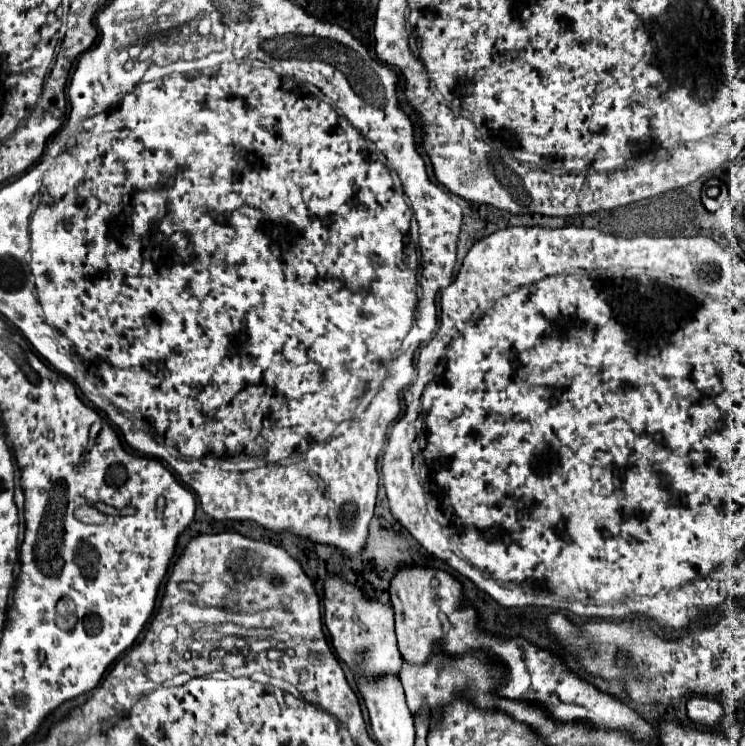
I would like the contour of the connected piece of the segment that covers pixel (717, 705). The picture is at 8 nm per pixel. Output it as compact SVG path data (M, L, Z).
M693 695L687 701L687 715L691 721L701 725L717 725L723 715L723 705L719 699Z

